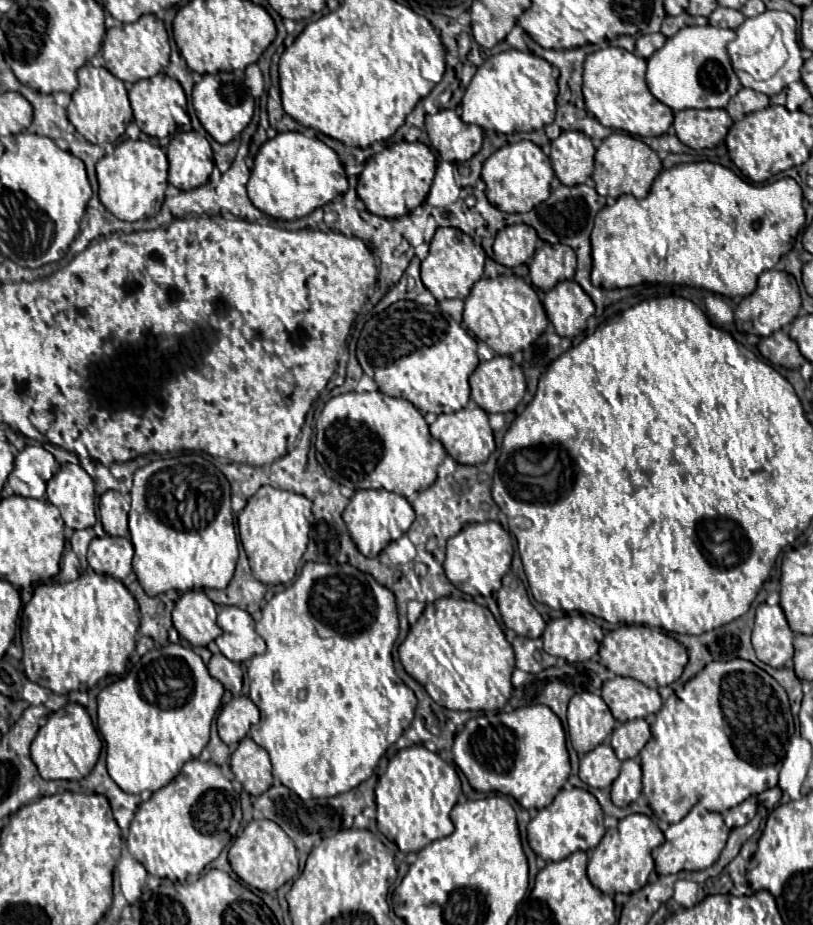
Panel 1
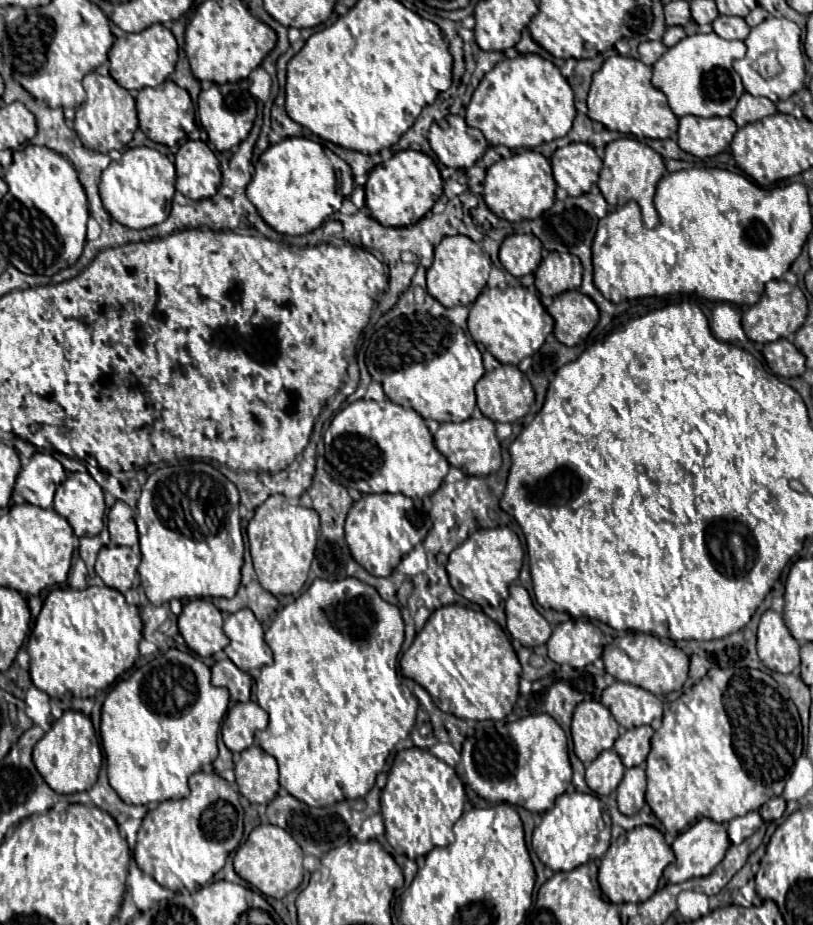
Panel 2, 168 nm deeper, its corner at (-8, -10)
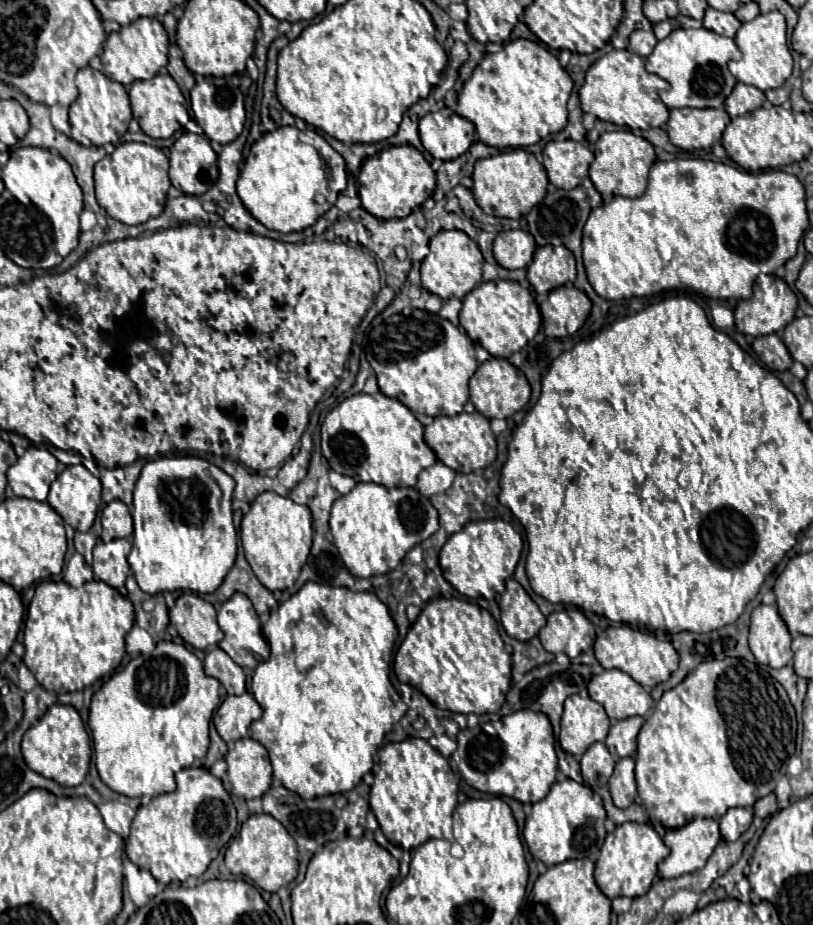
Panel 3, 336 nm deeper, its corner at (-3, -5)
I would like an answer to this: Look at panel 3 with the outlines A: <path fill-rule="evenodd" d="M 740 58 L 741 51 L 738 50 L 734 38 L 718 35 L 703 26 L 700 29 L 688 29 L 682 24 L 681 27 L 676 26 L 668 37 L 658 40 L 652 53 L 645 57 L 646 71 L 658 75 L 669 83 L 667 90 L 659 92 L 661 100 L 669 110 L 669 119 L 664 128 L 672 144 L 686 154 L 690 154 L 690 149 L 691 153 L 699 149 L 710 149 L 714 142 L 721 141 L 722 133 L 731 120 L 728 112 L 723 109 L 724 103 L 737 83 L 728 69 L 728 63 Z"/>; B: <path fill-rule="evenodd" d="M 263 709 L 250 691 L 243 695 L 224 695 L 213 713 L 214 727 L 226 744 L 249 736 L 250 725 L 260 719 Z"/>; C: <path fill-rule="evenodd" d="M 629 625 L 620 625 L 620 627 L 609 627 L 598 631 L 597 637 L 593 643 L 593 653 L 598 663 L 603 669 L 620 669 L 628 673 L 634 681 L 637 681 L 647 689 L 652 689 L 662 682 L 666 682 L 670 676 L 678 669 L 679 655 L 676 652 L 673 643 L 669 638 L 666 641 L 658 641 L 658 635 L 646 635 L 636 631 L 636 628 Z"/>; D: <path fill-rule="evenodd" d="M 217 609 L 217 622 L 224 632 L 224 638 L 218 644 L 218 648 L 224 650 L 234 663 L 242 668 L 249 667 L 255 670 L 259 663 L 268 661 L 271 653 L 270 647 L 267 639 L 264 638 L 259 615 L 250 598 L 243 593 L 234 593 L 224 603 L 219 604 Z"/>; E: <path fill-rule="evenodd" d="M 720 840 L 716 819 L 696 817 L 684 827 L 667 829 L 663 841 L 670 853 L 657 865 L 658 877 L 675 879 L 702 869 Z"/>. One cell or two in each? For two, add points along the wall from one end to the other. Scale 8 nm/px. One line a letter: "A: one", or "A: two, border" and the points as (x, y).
A: two, border (722, 108), (709, 106), (702, 108), (672, 107), (669, 110)
B: one
C: one
D: one
E: one

